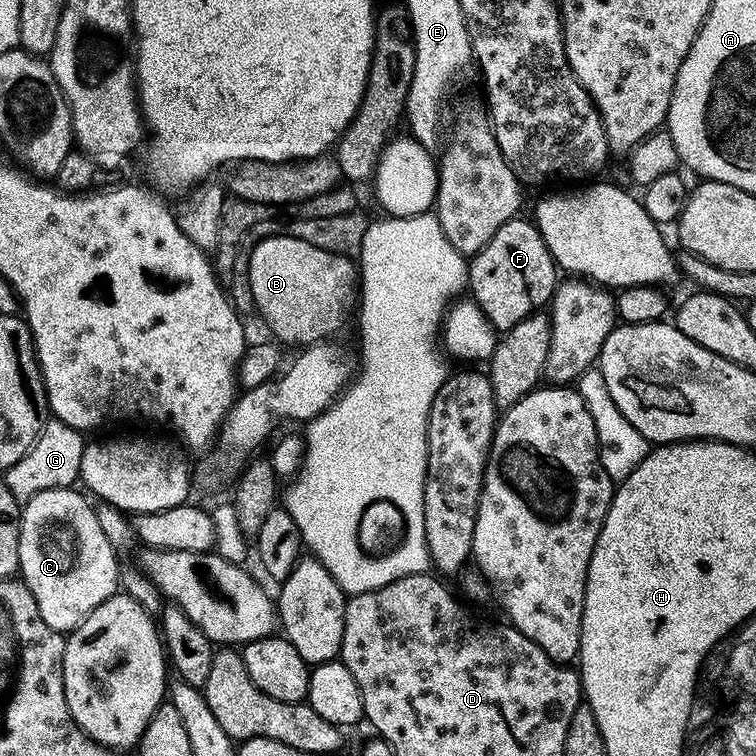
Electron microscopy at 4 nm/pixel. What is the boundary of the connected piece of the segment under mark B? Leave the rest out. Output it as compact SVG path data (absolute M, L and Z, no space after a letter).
M271 234L265 235L265 240L260 240L252 248L252 253L247 253L246 256L246 284L248 280L248 288L252 291L252 300L256 303L256 308L260 311L260 316L264 319L264 324L273 332L277 341L283 342L285 340L288 344L300 344L299 346L307 346L313 342L324 342L332 336L344 323L348 320L348 315L353 315L354 305L358 300L358 268L355 263L347 256L339 256L338 254L330 254L326 250L318 250L318 246L310 246L310 242L302 242L298 238L290 235L273 236Z

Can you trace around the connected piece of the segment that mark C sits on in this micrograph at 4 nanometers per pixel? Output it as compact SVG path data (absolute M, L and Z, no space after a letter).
M75 487L44 489L34 493L20 509L18 572L30 594L34 594L34 602L38 602L38 614L42 614L42 622L61 634L71 633L95 608L102 606L102 602L117 595L122 580L122 567L116 561L117 549L113 548L106 534L102 534L102 526L98 526L96 515L76 516L87 510L89 500L83 491L76 491Z

